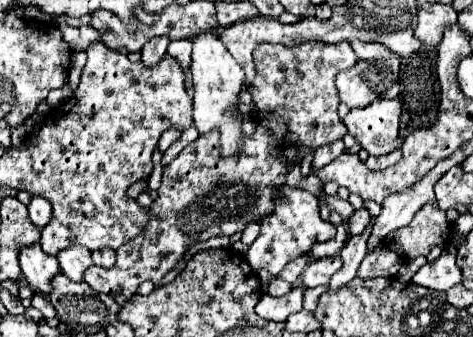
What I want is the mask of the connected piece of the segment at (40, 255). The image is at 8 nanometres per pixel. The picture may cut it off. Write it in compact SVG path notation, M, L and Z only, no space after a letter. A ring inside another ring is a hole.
M39 244L21 248L19 266L21 266L21 272L23 272L23 276L27 278L29 286L31 286L35 292L41 292L41 294L45 294L45 296L51 294L51 280L53 280L57 274L61 274L59 260L57 260L55 256L45 254Z

